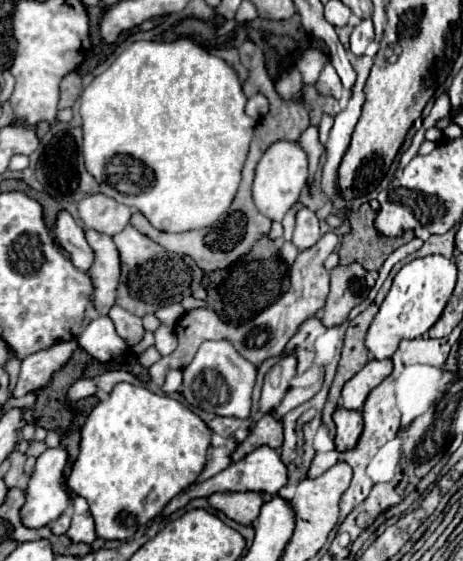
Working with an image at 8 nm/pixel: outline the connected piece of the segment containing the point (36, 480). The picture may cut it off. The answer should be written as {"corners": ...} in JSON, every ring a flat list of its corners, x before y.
{"corners":[[47,448,37,458,35,472,29,478,29,486,27,486,27,492,25,492,27,502,25,502,25,506,21,510,21,518,23,518,25,526,31,526,31,528,47,526,49,522,59,518,71,506,71,496,69,496,69,490,65,486,65,476,63,476,65,464,67,464,65,448]]}

